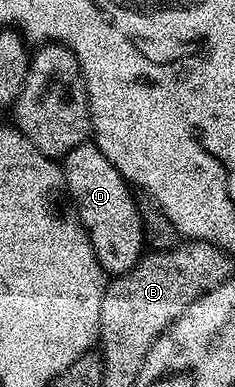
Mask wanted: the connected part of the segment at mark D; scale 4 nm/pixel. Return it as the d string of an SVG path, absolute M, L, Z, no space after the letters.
M94 143L74 147L74 151L62 159L62 168L66 193L68 189L76 204L75 216L88 232L94 255L98 255L98 263L104 268L105 274L130 271L144 256L146 242L136 198L128 182Z

